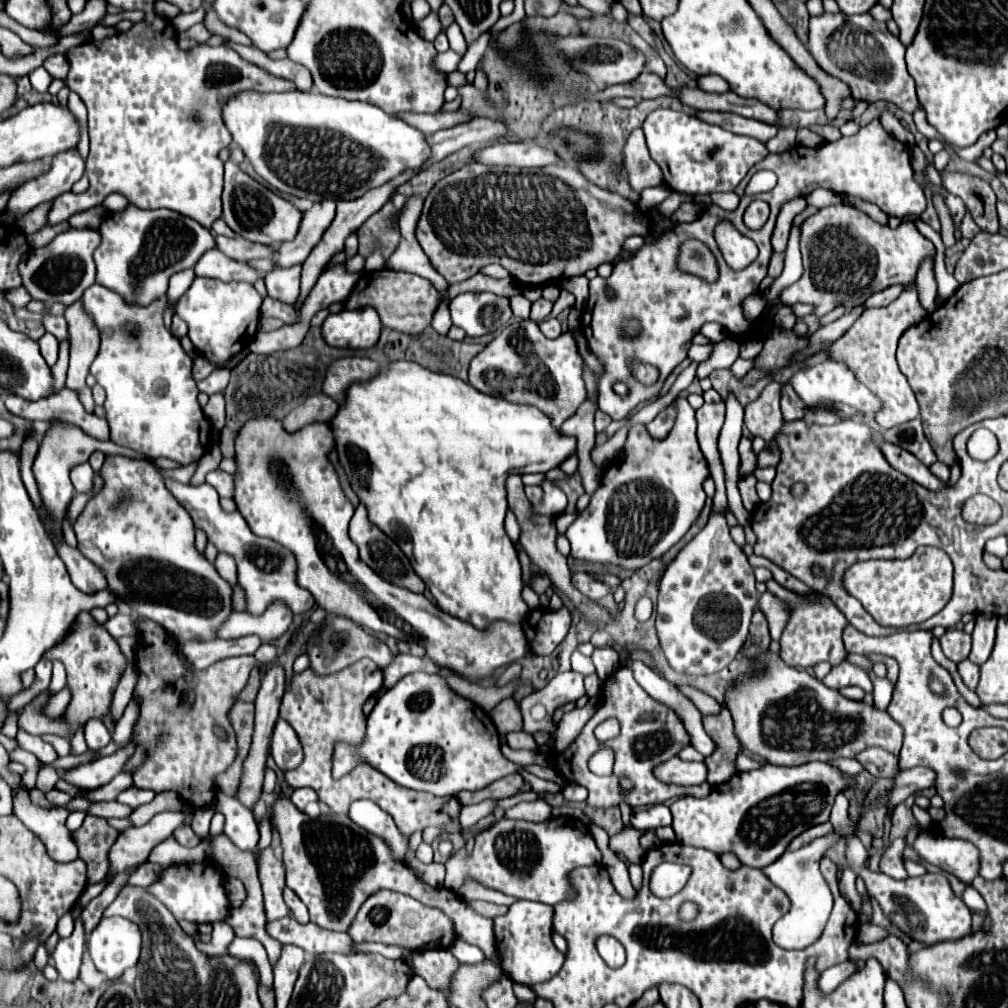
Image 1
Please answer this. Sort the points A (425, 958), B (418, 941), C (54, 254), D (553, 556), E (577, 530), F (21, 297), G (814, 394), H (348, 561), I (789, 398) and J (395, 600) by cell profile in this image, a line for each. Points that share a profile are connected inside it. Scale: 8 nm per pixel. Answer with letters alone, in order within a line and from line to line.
A
B
C
D
E
F
G
H J
I

